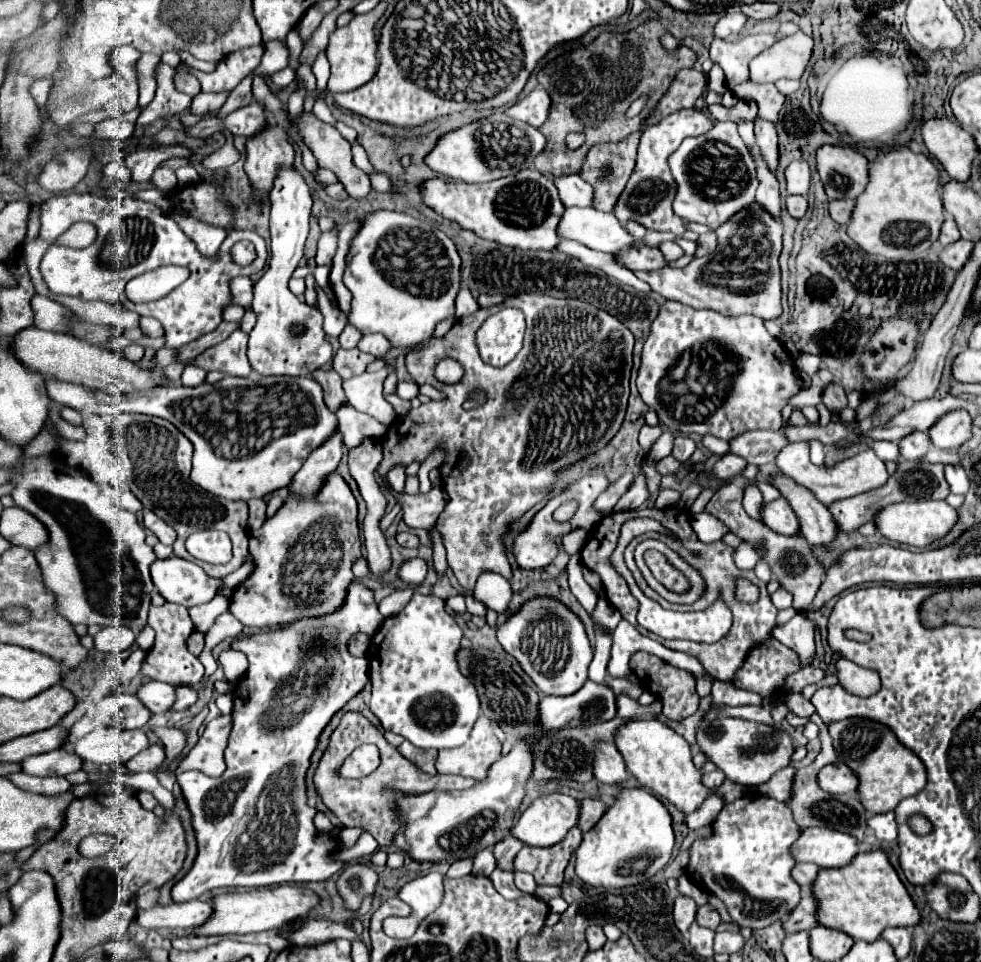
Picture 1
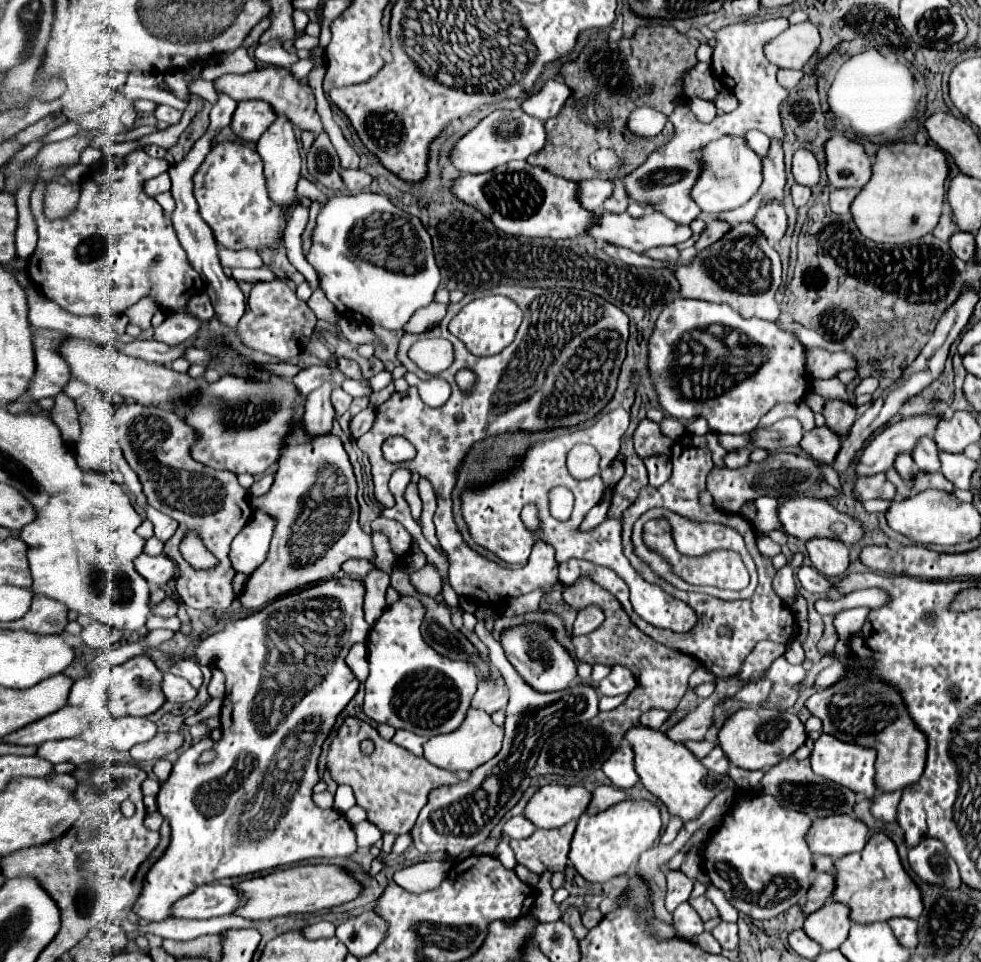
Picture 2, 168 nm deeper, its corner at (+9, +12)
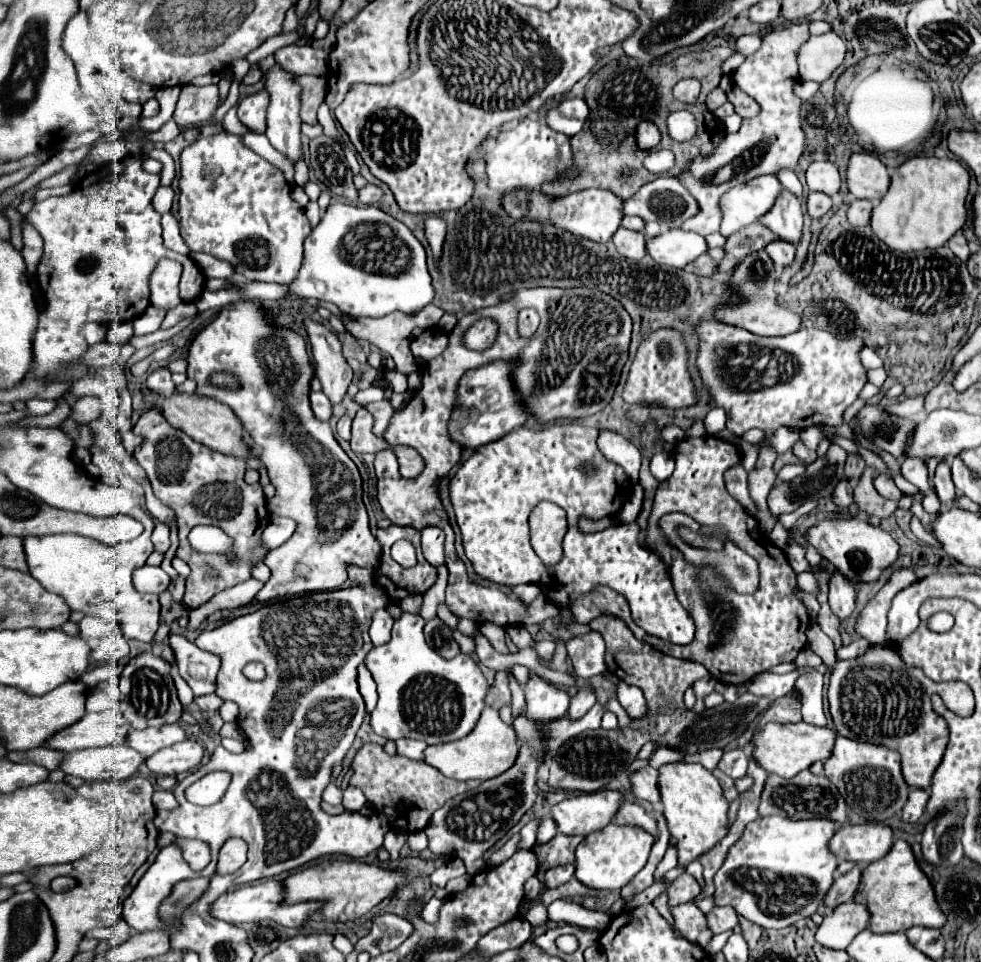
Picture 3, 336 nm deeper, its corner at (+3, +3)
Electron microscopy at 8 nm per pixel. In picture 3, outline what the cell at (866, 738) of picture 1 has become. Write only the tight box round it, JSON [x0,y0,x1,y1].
[807,624,949,790]

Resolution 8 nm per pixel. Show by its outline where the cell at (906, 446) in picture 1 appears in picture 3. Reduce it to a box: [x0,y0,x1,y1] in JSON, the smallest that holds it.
[933,462,957,508]

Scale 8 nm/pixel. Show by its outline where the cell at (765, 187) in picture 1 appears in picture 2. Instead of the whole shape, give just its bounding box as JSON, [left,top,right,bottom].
[753,199,787,243]

